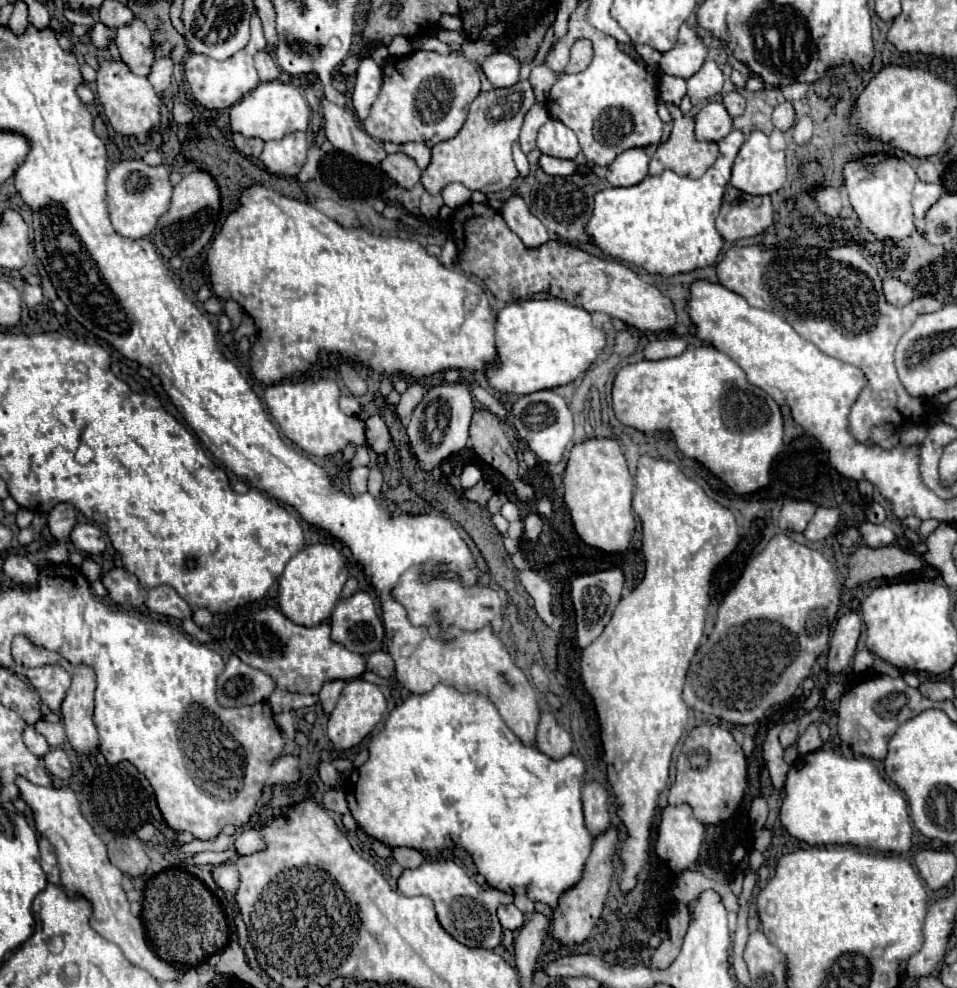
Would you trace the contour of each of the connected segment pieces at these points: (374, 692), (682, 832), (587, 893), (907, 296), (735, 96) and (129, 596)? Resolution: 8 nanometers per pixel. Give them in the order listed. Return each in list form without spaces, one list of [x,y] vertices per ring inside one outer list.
[[[363,679],[351,681],[343,687],[341,697],[329,717],[327,735],[337,749],[351,749],[351,747],[359,745],[377,727],[377,723],[383,719],[385,713],[387,713],[387,701],[377,685],[363,681]]]
[[[667,805],[661,811],[655,851],[673,871],[685,871],[699,857],[703,837],[705,827],[695,819],[689,805]]]
[[[609,827],[601,835],[597,835],[597,839],[593,843],[593,851],[585,863],[581,883],[577,883],[577,887],[571,887],[565,895],[561,895],[559,907],[555,909],[555,919],[553,919],[553,927],[549,933],[557,941],[561,941],[561,943],[583,943],[589,937],[595,921],[601,917],[603,903],[605,903],[609,887],[611,887],[613,857],[617,853],[617,843],[619,843],[619,829],[615,829],[615,827]]]
[[[885,279],[883,291],[885,291],[887,301],[897,307],[901,307],[913,299],[913,287],[909,287],[907,283],[903,283],[899,279]]]
[[[731,91],[723,97],[723,105],[727,107],[731,117],[739,117],[745,111],[745,97],[739,91]]]
[[[111,569],[107,573],[103,573],[101,583],[105,585],[105,589],[109,591],[109,597],[119,603],[119,605],[131,605],[131,607],[139,607],[145,603],[143,597],[143,587],[139,585],[137,577],[125,569]]]

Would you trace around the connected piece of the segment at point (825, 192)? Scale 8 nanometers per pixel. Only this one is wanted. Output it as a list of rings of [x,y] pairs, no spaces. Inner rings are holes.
[[[823,187],[823,189],[817,189],[813,193],[813,197],[815,197],[819,209],[825,211],[825,215],[829,215],[829,217],[837,217],[839,215],[839,211],[843,207],[843,199],[841,199],[841,195],[839,195],[837,189]]]

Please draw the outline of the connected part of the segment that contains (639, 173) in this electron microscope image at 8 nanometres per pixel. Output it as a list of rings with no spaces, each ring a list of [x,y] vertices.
[[[627,149],[607,167],[607,181],[615,187],[637,185],[647,175],[647,167],[649,157],[643,149]]]

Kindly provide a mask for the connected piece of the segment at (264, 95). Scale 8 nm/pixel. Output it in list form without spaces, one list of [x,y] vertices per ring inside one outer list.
[[[279,79],[269,83],[259,83],[241,103],[231,107],[231,129],[239,131],[245,137],[261,137],[263,141],[283,139],[293,131],[307,131],[311,123],[311,107],[299,87],[281,83]]]

